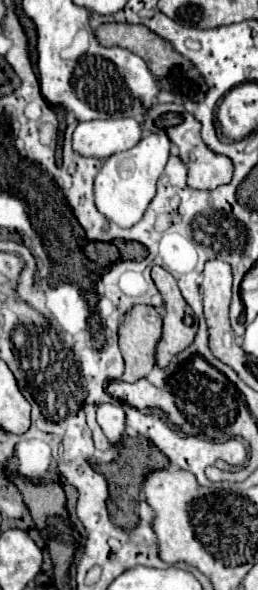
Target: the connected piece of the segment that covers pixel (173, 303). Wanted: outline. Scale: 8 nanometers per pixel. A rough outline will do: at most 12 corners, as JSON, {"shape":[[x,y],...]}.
{"shape":[[154,266],[166,308],[156,366],[192,344],[198,322],[172,274]]}

